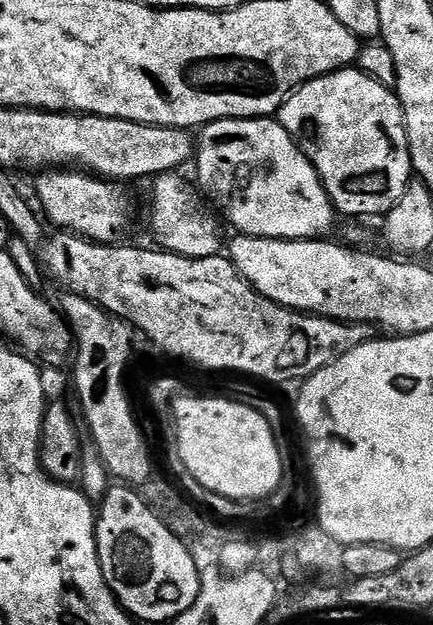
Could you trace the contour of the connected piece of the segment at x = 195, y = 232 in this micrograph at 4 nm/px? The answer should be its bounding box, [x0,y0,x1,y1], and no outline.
[151,173,221,258]

